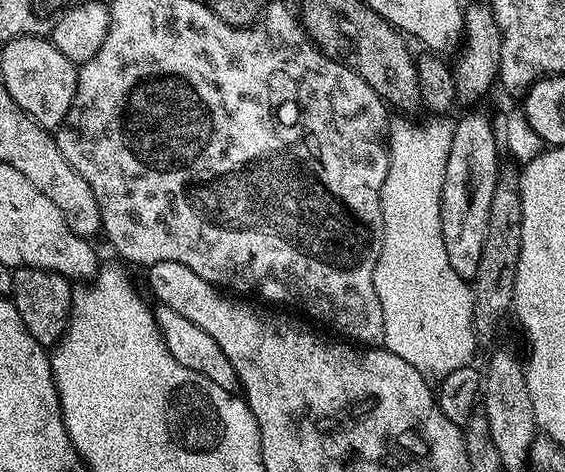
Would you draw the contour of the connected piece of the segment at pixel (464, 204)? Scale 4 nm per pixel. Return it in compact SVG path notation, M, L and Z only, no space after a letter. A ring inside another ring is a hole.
M465 114L455 125L451 156L447 162L447 176L443 184L442 220L453 268L459 272L461 278L473 280L480 270L480 260L484 256L484 244L488 236L492 202L499 191L497 185L497 173L501 170L501 154L497 151L499 134L498 131L497 134L493 131L493 122L485 114Z

